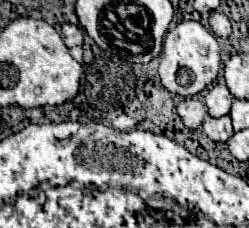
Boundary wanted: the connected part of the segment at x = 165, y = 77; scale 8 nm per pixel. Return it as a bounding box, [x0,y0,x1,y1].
[160,21,220,97]

